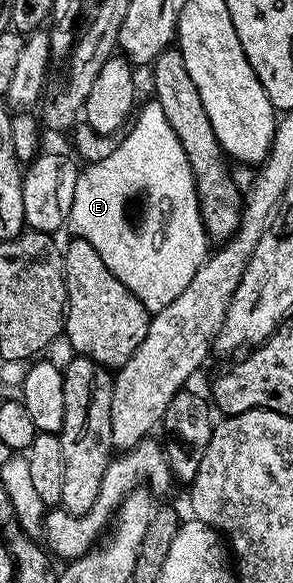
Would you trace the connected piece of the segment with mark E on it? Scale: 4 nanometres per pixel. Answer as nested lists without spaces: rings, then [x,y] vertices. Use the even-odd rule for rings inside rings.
[[[158,103],[150,104],[138,110],[135,126],[133,121],[126,130],[127,138],[120,140],[109,159],[87,165],[80,172],[77,191],[73,191],[69,229],[78,240],[96,249],[101,263],[154,315],[169,307],[189,287],[193,275],[209,256],[209,238],[203,221],[196,220],[199,207],[194,188],[170,191],[171,179],[179,178],[179,169],[187,166],[187,156],[165,119],[165,111],[161,111]],[[140,191],[152,195],[150,226],[145,233],[134,234],[128,229],[131,204],[127,194]]]

